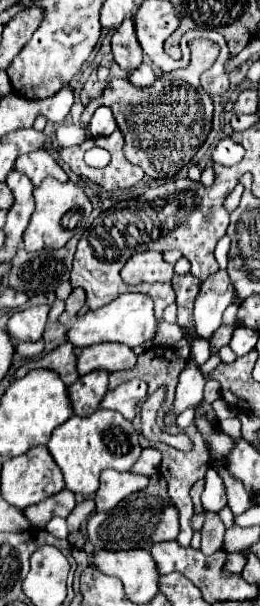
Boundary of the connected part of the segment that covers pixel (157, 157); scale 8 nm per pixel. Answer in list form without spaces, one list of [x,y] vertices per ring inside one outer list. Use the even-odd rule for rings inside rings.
[[[197,39],[195,47],[189,67],[165,73],[151,87],[135,87],[127,79],[113,79],[103,95],[87,103],[81,113],[81,119],[89,122],[99,105],[107,105],[125,137],[123,153],[127,161],[139,165],[151,179],[173,177],[181,171],[195,157],[211,131],[213,101],[199,85],[199,77],[209,67],[207,59],[217,59],[219,45],[209,39]]]

